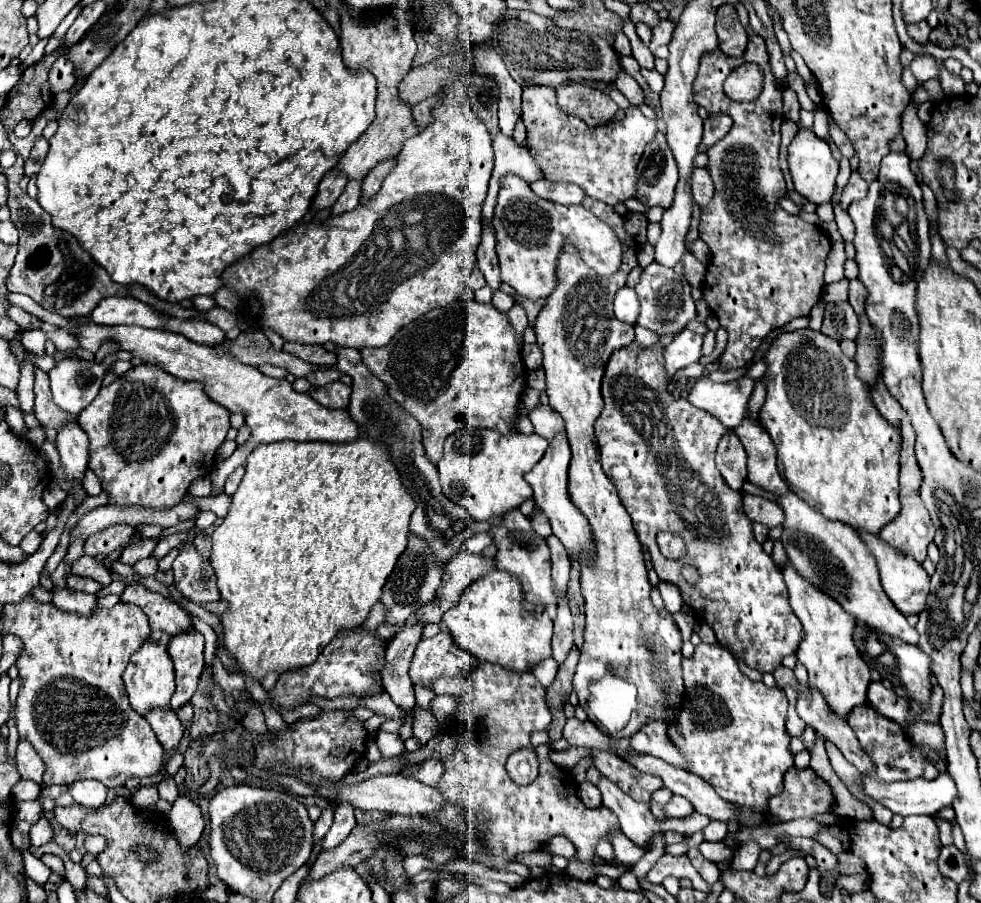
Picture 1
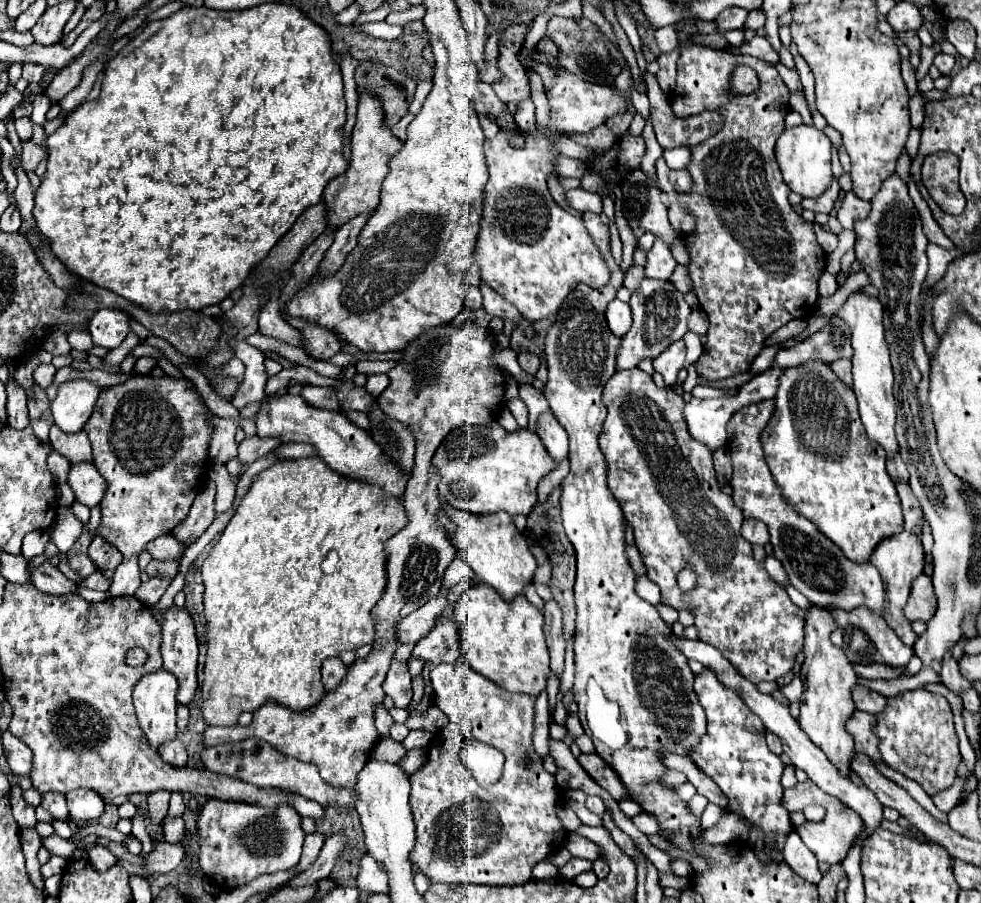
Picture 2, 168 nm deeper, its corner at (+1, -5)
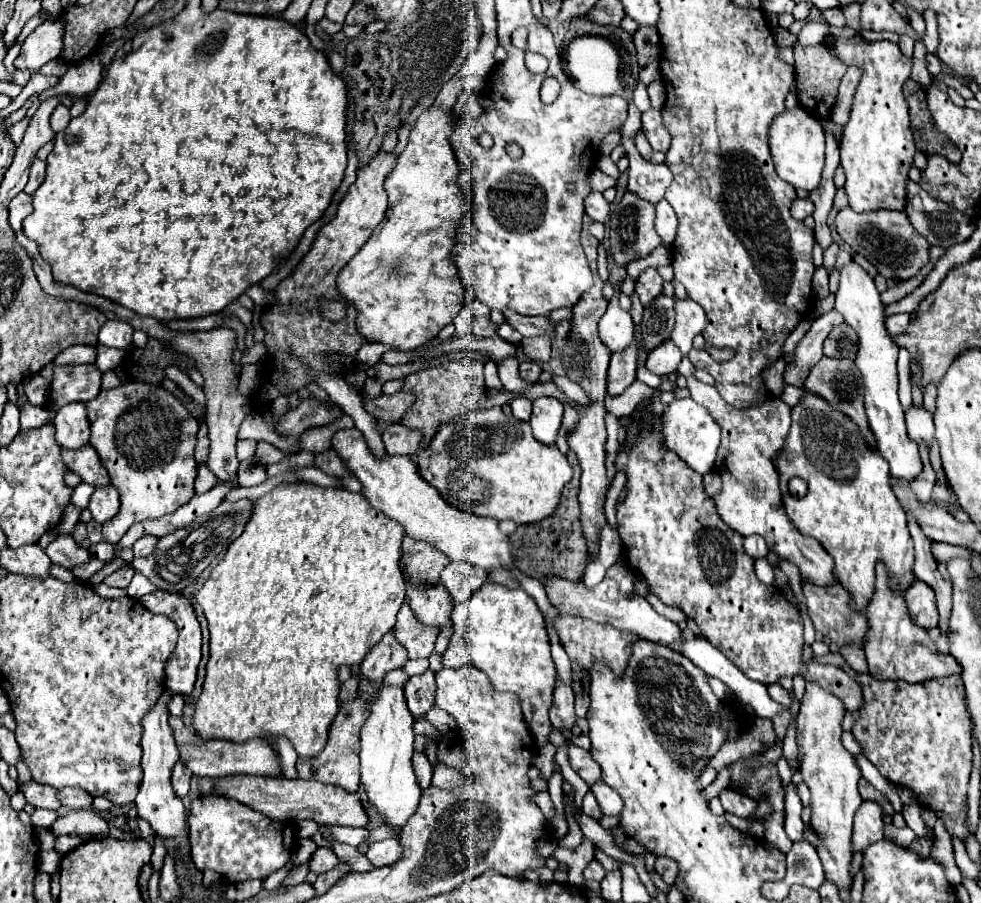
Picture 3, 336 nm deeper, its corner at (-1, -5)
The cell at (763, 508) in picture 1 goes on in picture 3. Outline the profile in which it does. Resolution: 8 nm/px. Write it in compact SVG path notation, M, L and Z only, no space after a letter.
M748 535L744 537L744 549L750 557L758 559L758 557L766 557L768 555L768 547L766 541L760 535Z

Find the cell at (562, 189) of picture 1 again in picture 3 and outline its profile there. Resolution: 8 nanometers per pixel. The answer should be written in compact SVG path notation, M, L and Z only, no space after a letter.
M590 193L586 199L584 199L584 207L586 207L586 213L592 221L604 221L610 213L610 203L604 199L602 193Z

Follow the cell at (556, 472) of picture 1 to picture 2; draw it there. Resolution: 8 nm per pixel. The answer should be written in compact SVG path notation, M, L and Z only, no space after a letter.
M542 413L542 421L538 421L536 435L548 449L548 453L560 463L564 457L568 457L568 435L558 425L556 417L552 413Z

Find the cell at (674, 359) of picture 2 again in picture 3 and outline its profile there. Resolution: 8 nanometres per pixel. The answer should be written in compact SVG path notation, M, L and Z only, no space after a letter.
M664 341L660 349L656 351L652 349L652 353L648 353L646 367L656 375L670 375L670 373L676 373L680 361L682 361L680 349L672 341Z

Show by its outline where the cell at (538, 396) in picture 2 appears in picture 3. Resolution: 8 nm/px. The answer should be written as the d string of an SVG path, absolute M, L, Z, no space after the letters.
M516 357L498 363L498 375L500 375L500 381L502 381L504 389L514 393L514 395L524 395L526 391L532 389L532 383L520 377L520 373L518 373L518 359Z

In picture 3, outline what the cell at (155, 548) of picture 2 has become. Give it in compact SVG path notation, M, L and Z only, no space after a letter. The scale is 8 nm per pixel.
M152 535L142 537L142 539L136 541L134 547L132 547L134 557L148 557L148 555L150 555L150 549L156 549L156 543L158 543L158 539L152 537Z

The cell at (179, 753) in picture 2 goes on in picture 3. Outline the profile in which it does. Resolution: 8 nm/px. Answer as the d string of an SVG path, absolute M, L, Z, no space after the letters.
M176 761L174 769L172 769L172 785L174 785L174 793L178 797L184 797L188 793L190 777L192 777L192 771L182 761Z

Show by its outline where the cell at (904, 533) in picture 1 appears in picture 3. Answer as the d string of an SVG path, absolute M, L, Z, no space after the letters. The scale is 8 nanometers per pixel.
M884 563L876 565L876 591L874 591L874 597L872 597L870 605L866 607L866 613L868 613L868 623L872 625L872 629L868 629L868 635L866 635L868 645L864 647L868 667L870 667L870 675L884 677L884 679L904 679L908 683L920 683L920 681L926 681L926 679L950 677L950 675L960 675L962 673L960 663L952 655L938 655L936 645L928 637L926 629L912 621L912 617L908 613L908 605L906 605L906 589L894 589L890 585L888 569L886 569Z

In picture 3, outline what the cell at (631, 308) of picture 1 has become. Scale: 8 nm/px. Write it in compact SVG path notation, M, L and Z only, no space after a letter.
M618 295L610 299L610 305L598 323L598 333L600 333L600 339L610 347L610 351L624 349L624 345L632 341L634 323L630 313L620 307Z

